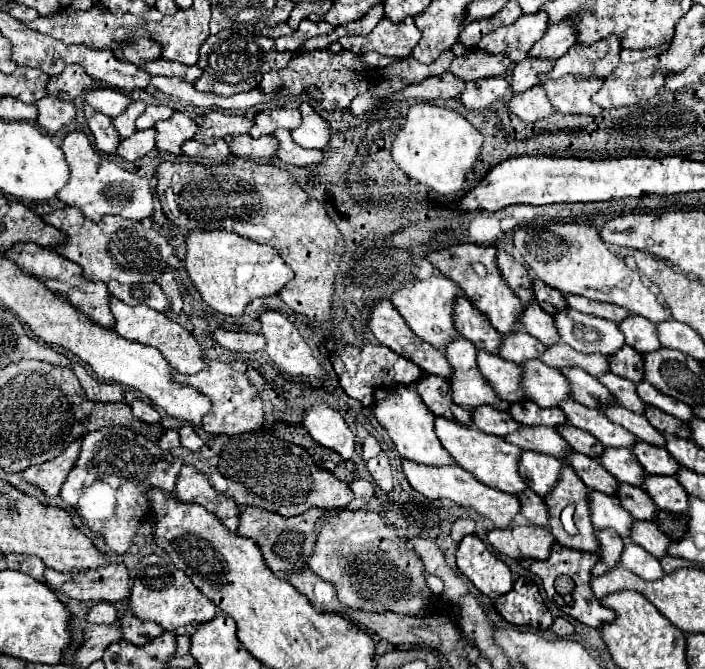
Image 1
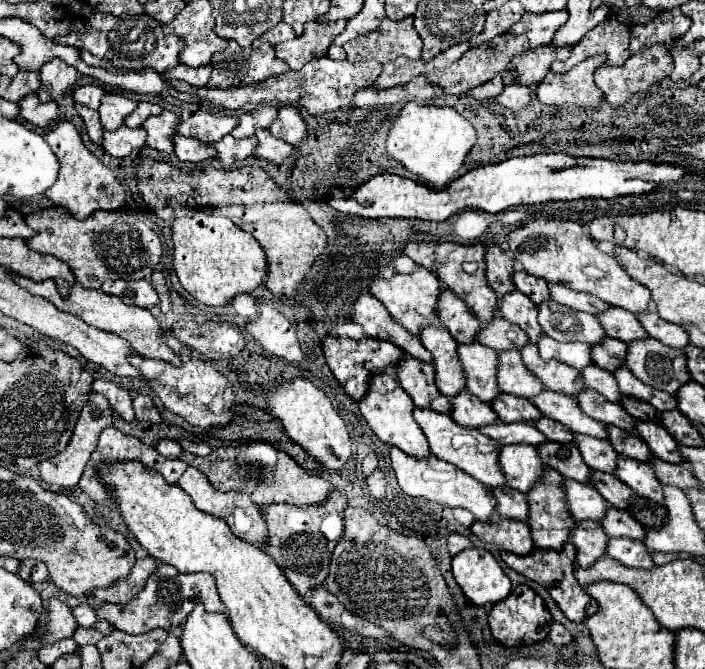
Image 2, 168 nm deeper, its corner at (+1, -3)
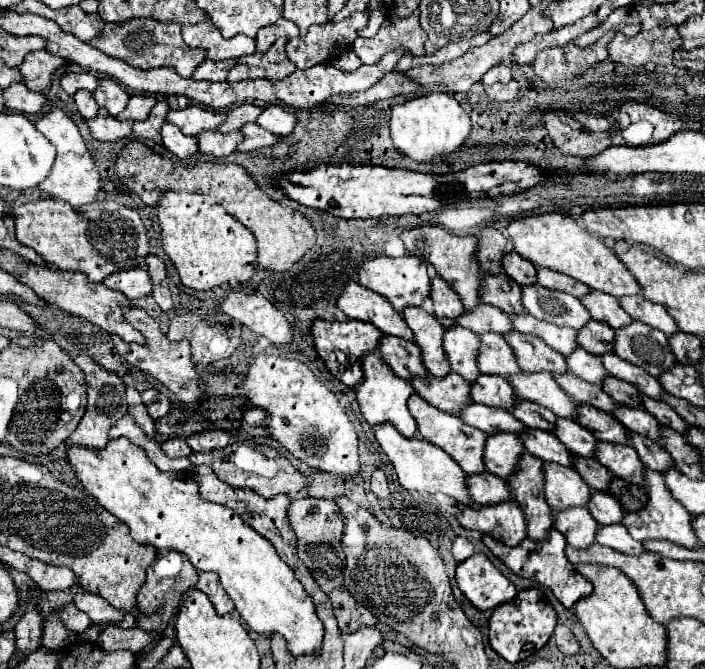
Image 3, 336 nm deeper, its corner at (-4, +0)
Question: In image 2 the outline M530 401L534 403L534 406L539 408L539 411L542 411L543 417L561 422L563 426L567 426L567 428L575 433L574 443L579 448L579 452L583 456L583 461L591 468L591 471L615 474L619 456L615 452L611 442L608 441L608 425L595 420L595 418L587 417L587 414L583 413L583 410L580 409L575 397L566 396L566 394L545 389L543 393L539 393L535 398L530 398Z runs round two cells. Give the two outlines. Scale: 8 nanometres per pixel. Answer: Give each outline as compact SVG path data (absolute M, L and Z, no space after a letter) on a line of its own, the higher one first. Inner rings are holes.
M545 389L535 398L530 398L530 401L539 408L539 411L542 411L543 417L561 422L573 433L608 440L608 425L595 418L587 417L575 397Z
M575 433L574 443L591 471L615 474L619 456L610 441Z

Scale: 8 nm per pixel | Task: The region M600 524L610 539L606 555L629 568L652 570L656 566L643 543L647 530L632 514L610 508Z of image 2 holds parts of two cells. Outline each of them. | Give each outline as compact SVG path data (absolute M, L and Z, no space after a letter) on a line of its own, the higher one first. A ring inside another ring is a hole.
M610 508L609 513L600 523L603 530L610 538L631 538L643 542L647 535L647 530L640 522L633 518L628 511L619 511Z
M610 538L606 555L629 568L652 570L656 566L647 546L631 538Z

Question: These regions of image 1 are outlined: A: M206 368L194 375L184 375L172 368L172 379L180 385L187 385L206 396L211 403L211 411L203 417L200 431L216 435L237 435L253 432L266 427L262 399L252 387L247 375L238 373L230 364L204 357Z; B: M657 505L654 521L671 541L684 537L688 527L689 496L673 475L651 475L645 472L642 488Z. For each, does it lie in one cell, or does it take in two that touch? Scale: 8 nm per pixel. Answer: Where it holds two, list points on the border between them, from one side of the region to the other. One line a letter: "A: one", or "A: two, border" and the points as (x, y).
A: one
B: two, border (658, 509), (661, 508), (671, 512), (686, 512)

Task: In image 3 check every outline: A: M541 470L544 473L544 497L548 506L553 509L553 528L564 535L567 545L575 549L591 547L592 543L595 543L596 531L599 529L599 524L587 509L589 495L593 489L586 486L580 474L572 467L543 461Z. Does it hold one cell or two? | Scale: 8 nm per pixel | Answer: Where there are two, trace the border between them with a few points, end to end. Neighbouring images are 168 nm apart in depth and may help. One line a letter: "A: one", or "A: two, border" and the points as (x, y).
A: two, border (586, 506), (575, 505), (553, 512)

